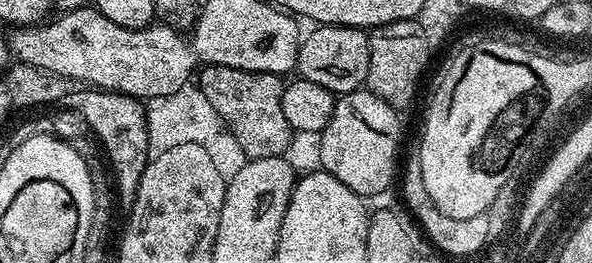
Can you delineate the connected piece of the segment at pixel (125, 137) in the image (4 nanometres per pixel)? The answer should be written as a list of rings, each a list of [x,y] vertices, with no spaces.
[[[80,88],[65,96],[61,102],[64,107],[68,106],[69,109],[76,110],[83,117],[84,124],[92,130],[90,133],[97,139],[109,163],[109,170],[113,175],[113,186],[117,191],[118,205],[129,208],[134,204],[135,193],[141,182],[142,173],[145,172],[149,152],[147,111],[144,103],[128,94],[119,94],[116,90],[98,88]]]

